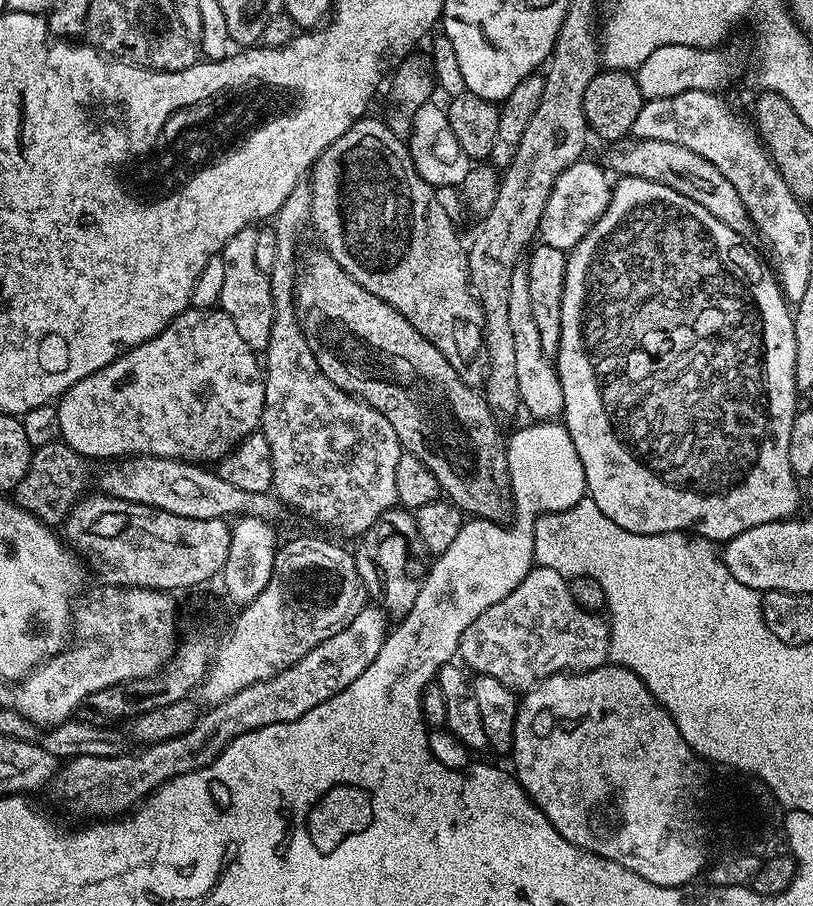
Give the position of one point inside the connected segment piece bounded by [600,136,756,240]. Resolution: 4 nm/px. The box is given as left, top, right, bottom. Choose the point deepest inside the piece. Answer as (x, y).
(694, 177)

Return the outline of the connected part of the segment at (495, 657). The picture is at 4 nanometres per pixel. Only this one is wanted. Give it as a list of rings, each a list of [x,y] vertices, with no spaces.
[[[536,566],[502,602],[494,602],[490,610],[478,614],[466,626],[458,656],[463,667],[473,668],[476,676],[498,678],[507,688],[527,690],[551,676],[605,667],[610,660],[609,627],[603,615],[582,610],[570,598],[565,577]]]

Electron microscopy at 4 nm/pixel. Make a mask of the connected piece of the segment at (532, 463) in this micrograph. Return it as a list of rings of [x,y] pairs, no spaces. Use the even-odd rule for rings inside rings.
[[[556,420],[530,422],[530,425],[509,435],[505,452],[512,490],[513,525],[536,524],[539,516],[565,512],[585,497],[585,468],[563,423]]]

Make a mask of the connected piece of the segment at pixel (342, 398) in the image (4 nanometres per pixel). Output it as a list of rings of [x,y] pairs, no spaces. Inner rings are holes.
[[[302,182],[298,186],[294,186],[294,190],[290,190],[290,198],[286,198],[286,202],[282,202],[280,211],[274,217],[274,227],[277,234],[277,261],[270,273],[270,290],[274,298],[274,326],[270,334],[270,342],[266,349],[266,357],[268,356],[268,364],[266,360],[266,375],[264,376],[264,410],[265,413],[277,412],[280,420],[284,423],[285,436],[281,438],[276,433],[276,428],[272,424],[265,423],[262,431],[266,442],[270,442],[270,446],[274,449],[272,454],[272,486],[271,491],[281,501],[284,506],[293,508],[296,512],[301,512],[304,516],[309,516],[312,520],[317,520],[320,524],[325,524],[328,528],[337,528],[340,532],[345,532],[348,536],[363,537],[365,530],[370,526],[374,526],[374,522],[378,522],[378,518],[386,510],[397,507],[398,504],[398,478],[394,473],[398,471],[398,458],[402,455],[402,449],[397,434],[394,432],[394,426],[385,418],[383,412],[376,407],[375,404],[369,404],[367,399],[359,396],[353,396],[350,392],[343,392],[338,386],[334,386],[334,382],[330,382],[330,378],[326,378],[326,374],[322,374],[322,370],[316,361],[316,354],[310,350],[310,346],[306,342],[306,338],[300,329],[300,323],[296,317],[296,277],[298,268],[292,265],[292,259],[295,258],[296,252],[292,247],[296,244],[296,235],[303,228],[306,228],[306,222],[311,221],[310,206],[312,205],[312,189],[307,183]]]

